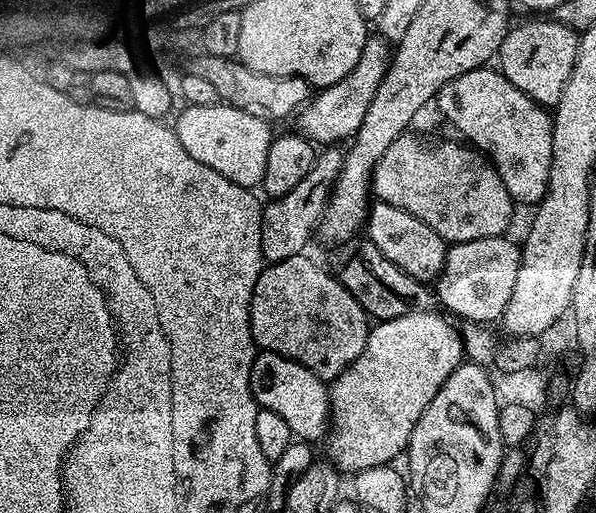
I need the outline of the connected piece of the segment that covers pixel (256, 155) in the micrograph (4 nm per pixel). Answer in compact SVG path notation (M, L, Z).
M225 103L186 105L183 110L174 122L174 130L190 157L243 187L252 189L263 182L267 154L274 138L273 128L267 120Z

